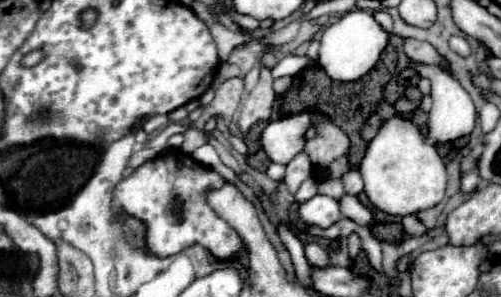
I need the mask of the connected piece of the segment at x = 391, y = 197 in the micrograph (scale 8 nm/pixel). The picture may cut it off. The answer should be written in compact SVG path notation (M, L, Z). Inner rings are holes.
M390 117L368 143L358 167L370 203L390 215L414 215L444 199L446 167L434 145L426 143L420 127L408 117Z

